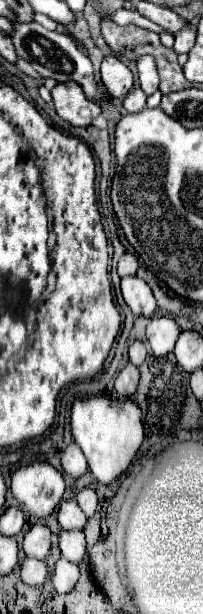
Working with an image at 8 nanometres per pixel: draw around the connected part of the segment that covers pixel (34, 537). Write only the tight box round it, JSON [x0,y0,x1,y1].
[23,524,51,560]

